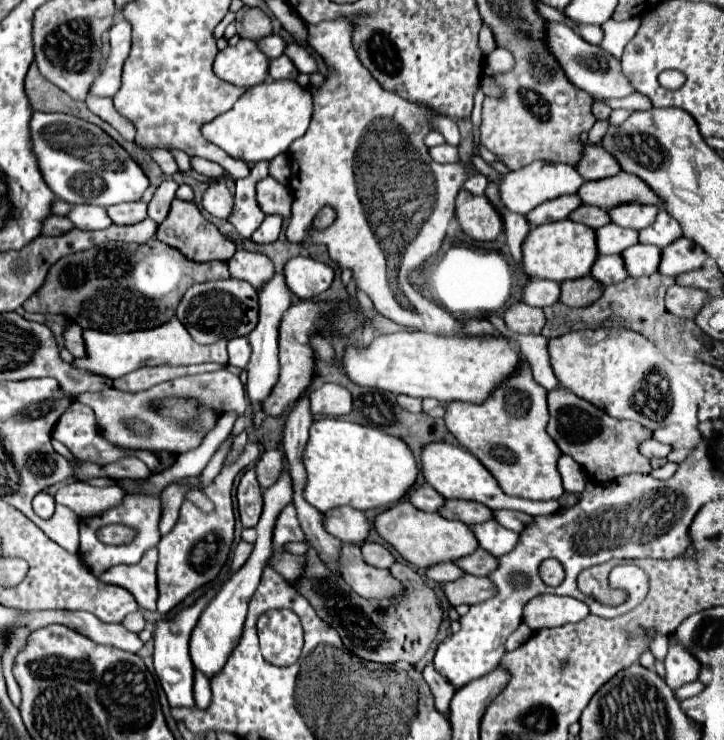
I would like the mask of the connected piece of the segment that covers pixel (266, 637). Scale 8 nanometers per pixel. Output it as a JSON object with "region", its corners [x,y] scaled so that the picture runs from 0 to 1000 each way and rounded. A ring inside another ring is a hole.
{"region":[[[369,824],[358,832],[358,868],[363,878],[363,889],[380,900],[402,900],[416,886],[419,876],[419,851],[413,832],[405,824]],[[388,868],[388,878],[394,884],[383,886]]]}

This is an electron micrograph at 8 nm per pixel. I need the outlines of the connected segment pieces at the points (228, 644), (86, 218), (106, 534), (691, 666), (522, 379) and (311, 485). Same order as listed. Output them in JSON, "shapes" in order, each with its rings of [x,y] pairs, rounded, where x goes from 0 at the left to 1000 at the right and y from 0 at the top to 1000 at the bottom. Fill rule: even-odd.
{"shapes":[[[[394,624],[394,635],[391,635],[391,643],[383,649],[383,654],[377,654],[374,659],[366,662],[363,673],[366,673],[366,684],[363,684],[363,695],[360,695],[360,703],[358,708],[352,711],[355,716],[355,732],[352,732],[352,741],[344,751],[344,757],[336,762],[333,770],[327,770],[308,792],[305,797],[300,800],[300,805],[286,816],[286,822],[278,827],[278,835],[264,857],[264,892],[269,897],[272,905],[278,905],[289,919],[294,914],[300,914],[316,884],[322,881],[322,876],[330,870],[330,862],[333,862],[333,854],[336,854],[336,843],[338,843],[338,832],[341,832],[341,816],[358,789],[358,781],[360,781],[360,773],[363,768],[369,765],[372,754],[374,754],[374,719],[377,719],[377,708],[385,697],[385,689],[391,689],[391,684],[396,684],[402,678],[402,646],[399,646],[399,638],[396,638],[396,624]]],[[[104,278],[95,289],[98,300],[112,308],[112,311],[145,311],[151,308],[156,300],[153,295],[148,292],[148,284],[142,278]]],[[[157,708],[138,714],[134,724],[145,735],[164,736],[181,732],[186,726],[186,718],[167,708]]],[[[938,870],[924,873],[924,884],[919,889],[919,903],[921,903],[921,916],[919,922],[932,932],[943,924],[960,922],[965,916],[965,905],[968,897],[943,876],[938,876]]],[[[720,489],[717,503],[689,519],[667,549],[623,543],[615,546],[615,551],[615,573],[620,584],[640,605],[664,622],[695,665],[731,676],[761,676],[780,665],[769,638],[775,608],[753,581],[758,568],[756,527],[736,514],[728,489]]],[[[468,565],[432,570],[419,627],[424,632],[421,676],[443,692],[482,681],[493,689],[535,686],[562,668],[579,641],[576,622],[554,592]]]]}

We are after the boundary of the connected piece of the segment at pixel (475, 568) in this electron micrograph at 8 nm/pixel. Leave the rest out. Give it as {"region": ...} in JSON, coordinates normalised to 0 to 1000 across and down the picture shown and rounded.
{"region":[[[662,741],[651,751],[642,751],[640,757],[634,757],[631,762],[645,776],[653,776],[653,778],[675,778],[689,765],[689,754],[684,754],[681,749],[675,749],[667,741]]]}

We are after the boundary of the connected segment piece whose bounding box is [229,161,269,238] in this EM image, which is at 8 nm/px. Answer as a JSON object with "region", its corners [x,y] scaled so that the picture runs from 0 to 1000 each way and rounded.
{"region":[[[355,219],[347,227],[347,235],[341,241],[327,243],[327,259],[325,259],[325,284],[316,295],[316,300],[327,308],[327,314],[336,322],[347,322],[352,308],[363,300],[366,289],[355,276],[352,268],[352,249],[355,243],[372,236],[372,219]]]}

